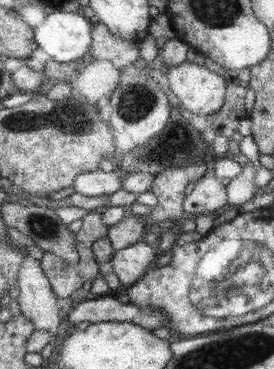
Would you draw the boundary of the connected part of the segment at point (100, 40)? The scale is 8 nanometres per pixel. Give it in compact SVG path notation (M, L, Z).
M95 21L92 45L89 46L88 54L93 60L109 61L113 68L121 71L126 65L133 64L140 56L137 43L115 38L115 35L109 34L103 23Z

